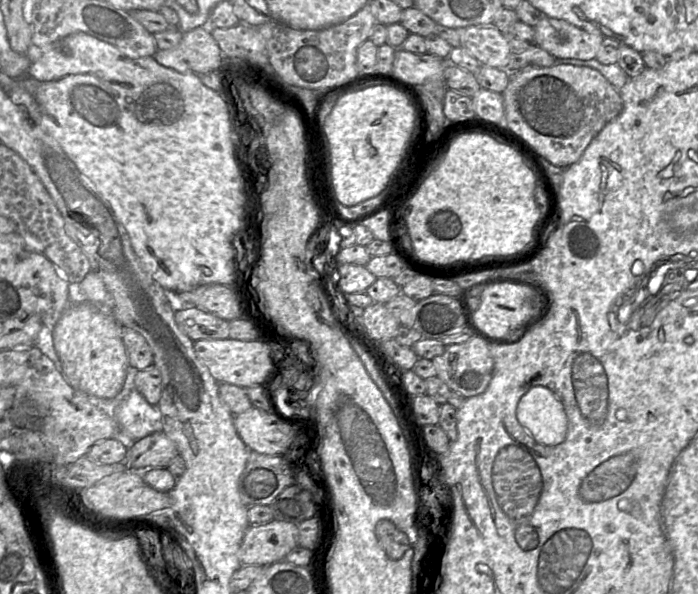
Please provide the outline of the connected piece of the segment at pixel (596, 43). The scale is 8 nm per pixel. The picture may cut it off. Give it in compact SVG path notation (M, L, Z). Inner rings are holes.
M547 16L532 28L535 31L537 46L555 59L594 59L603 46L615 43L565 20Z

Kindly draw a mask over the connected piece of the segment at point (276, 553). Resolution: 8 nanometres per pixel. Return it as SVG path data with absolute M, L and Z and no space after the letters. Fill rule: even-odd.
M287 521L250 524L239 549L239 560L242 565L261 566L284 560L298 545L298 535L298 525Z

